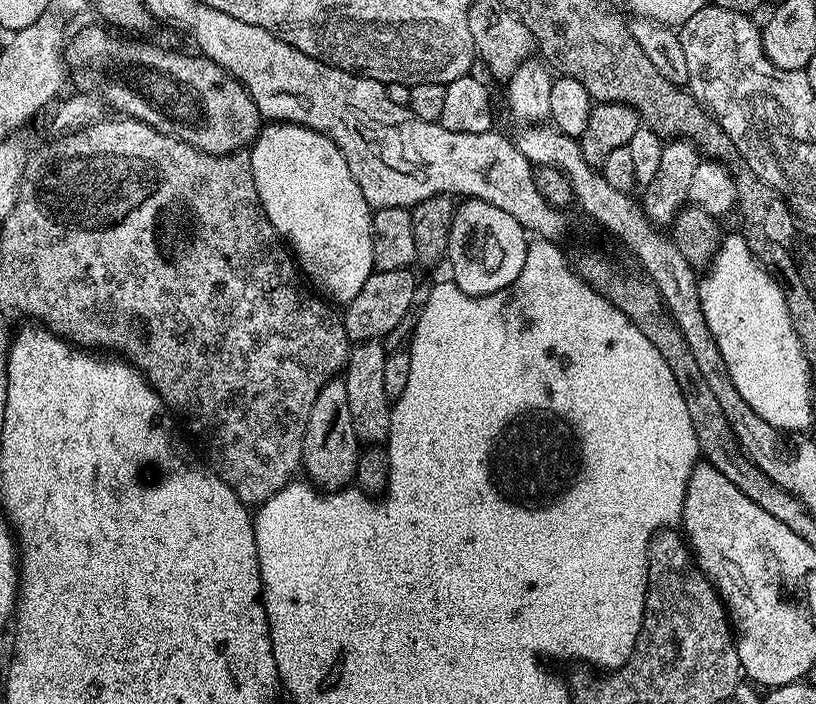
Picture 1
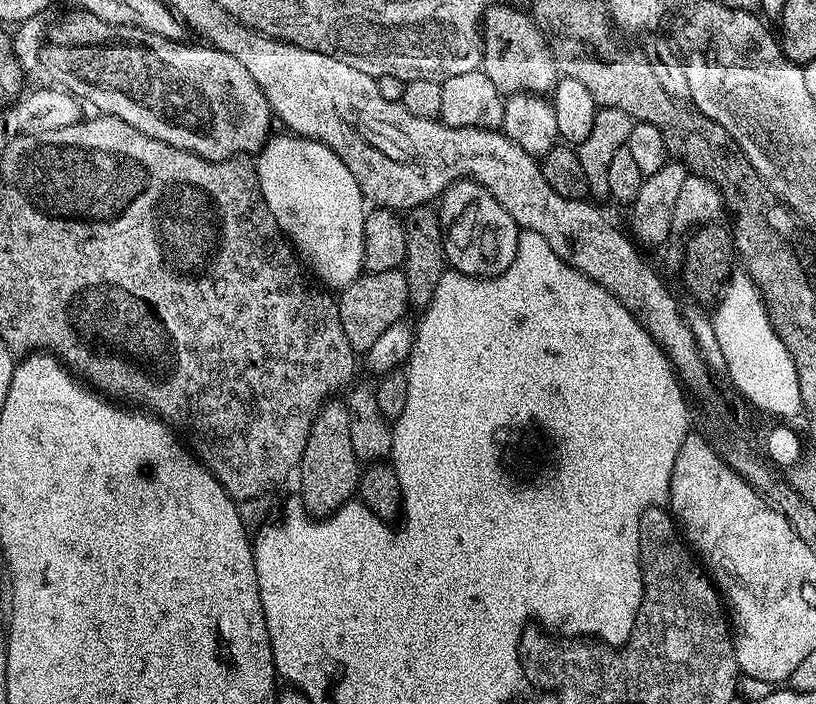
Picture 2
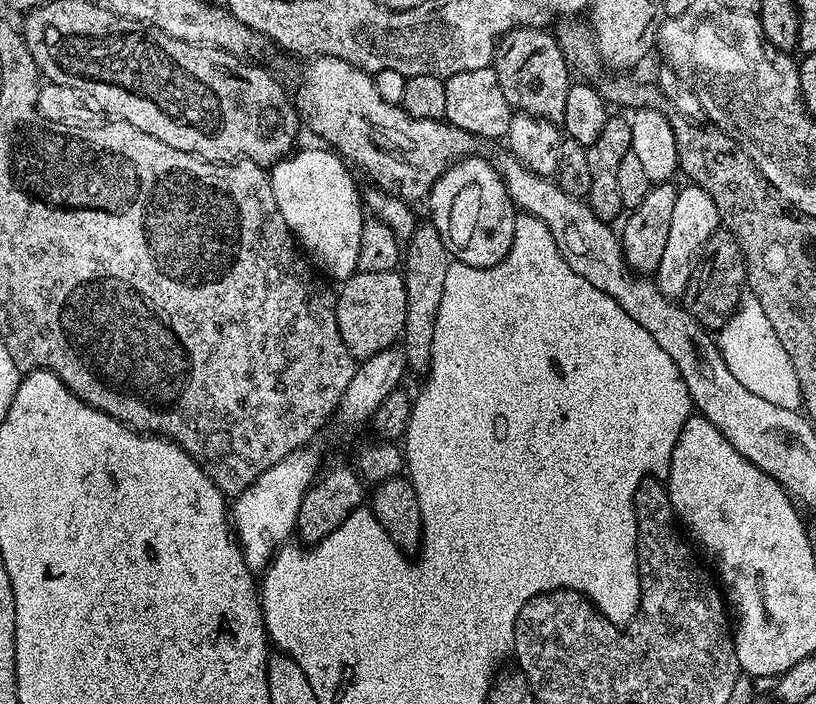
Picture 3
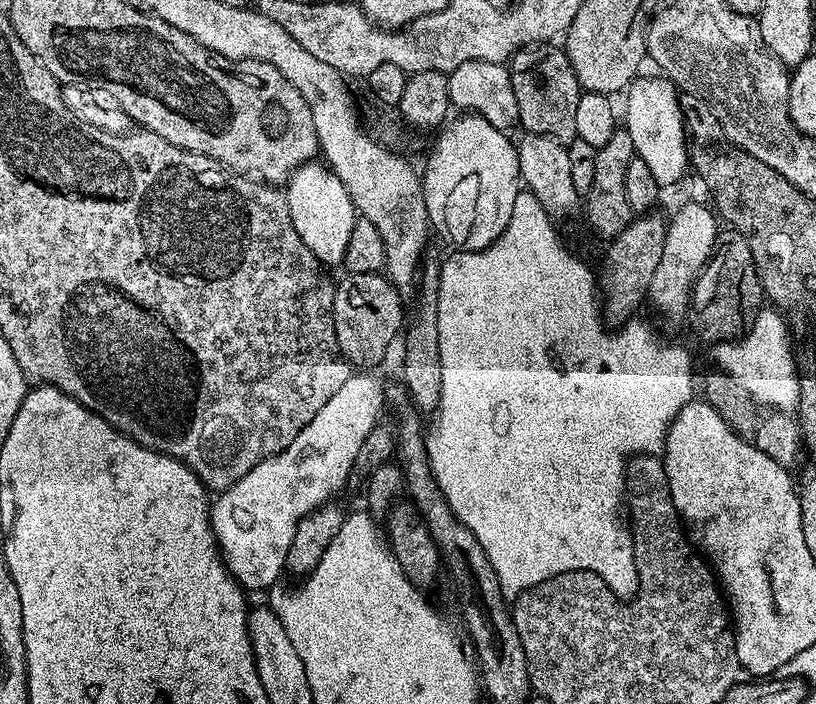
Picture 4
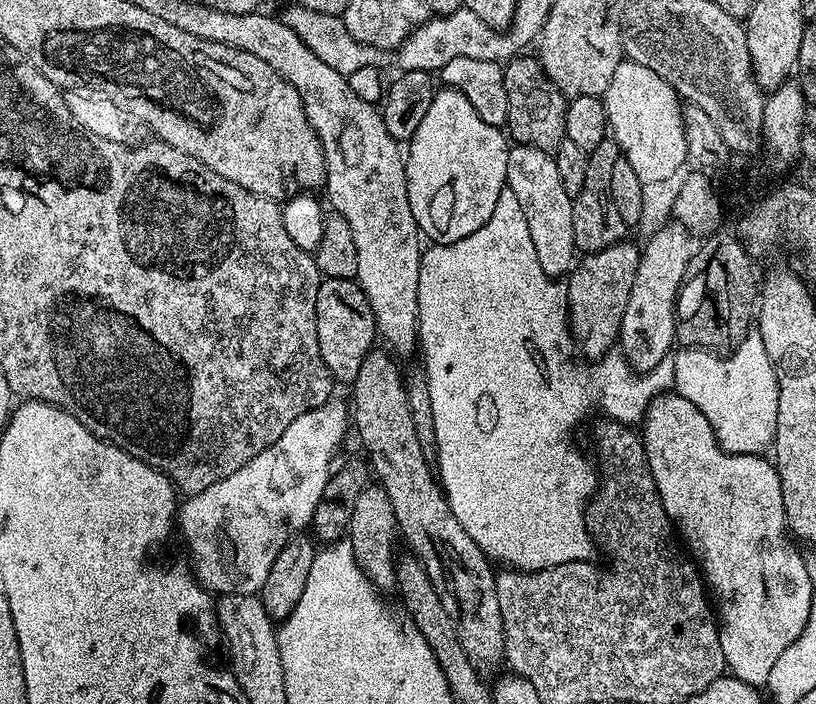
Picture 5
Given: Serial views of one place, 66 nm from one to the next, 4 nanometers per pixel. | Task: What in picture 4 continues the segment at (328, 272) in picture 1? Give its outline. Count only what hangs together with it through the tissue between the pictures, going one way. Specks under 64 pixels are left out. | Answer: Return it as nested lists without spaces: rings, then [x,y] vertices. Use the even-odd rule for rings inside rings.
[[[320,162],[301,164],[295,172],[291,173],[290,179],[287,181],[286,195],[290,218],[294,222],[294,230],[298,230],[298,238],[302,238],[302,242],[306,242],[310,251],[320,259],[321,265],[340,264],[344,260],[344,255],[346,255],[346,260],[353,247],[352,231],[356,229],[358,213],[356,207],[350,202],[350,194],[346,194],[346,186],[342,186],[342,182],[332,173],[331,168]]]

